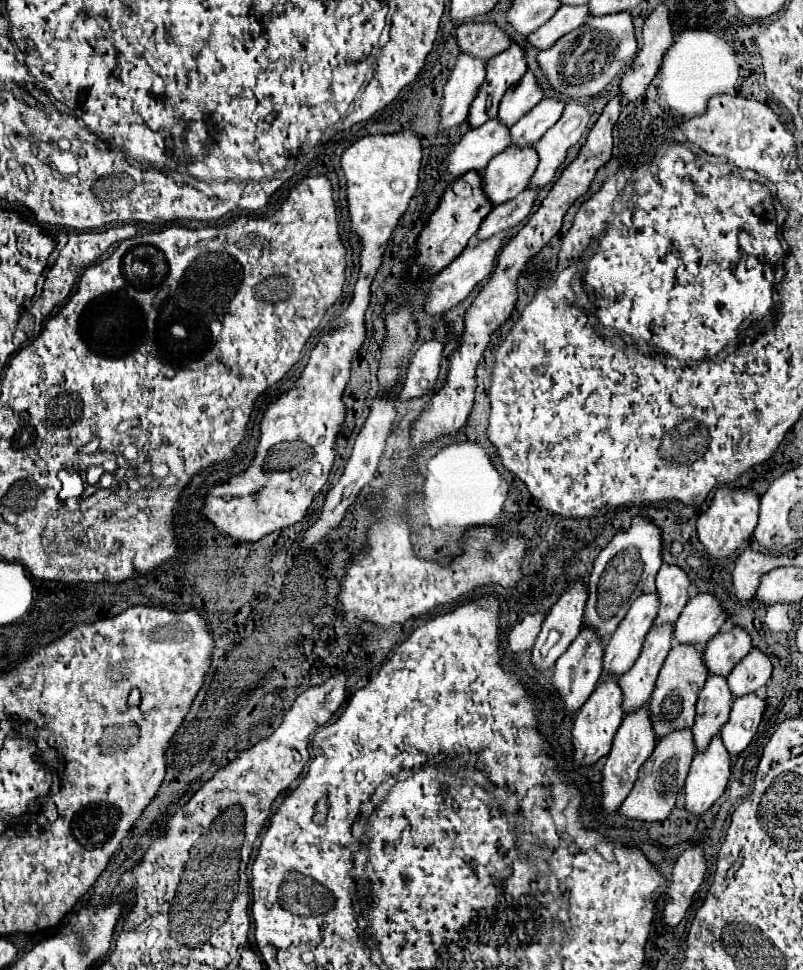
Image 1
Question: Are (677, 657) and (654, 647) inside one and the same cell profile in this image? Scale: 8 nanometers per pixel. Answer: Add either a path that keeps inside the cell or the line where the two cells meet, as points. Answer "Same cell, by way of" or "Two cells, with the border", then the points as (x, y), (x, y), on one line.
Two cells, with the border (649, 703), (652, 692), (654, 692), (656, 680), (673, 643)

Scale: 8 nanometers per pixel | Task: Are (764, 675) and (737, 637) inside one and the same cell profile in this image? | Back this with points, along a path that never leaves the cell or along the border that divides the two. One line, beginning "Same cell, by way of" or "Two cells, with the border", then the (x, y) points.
Two cells, with the border (727, 677), (734, 669), (734, 666), (740, 660), (743, 660), (753, 647)

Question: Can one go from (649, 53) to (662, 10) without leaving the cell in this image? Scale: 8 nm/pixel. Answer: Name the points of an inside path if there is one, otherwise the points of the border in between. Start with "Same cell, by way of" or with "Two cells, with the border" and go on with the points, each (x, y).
Same cell, by way of (663, 32)

